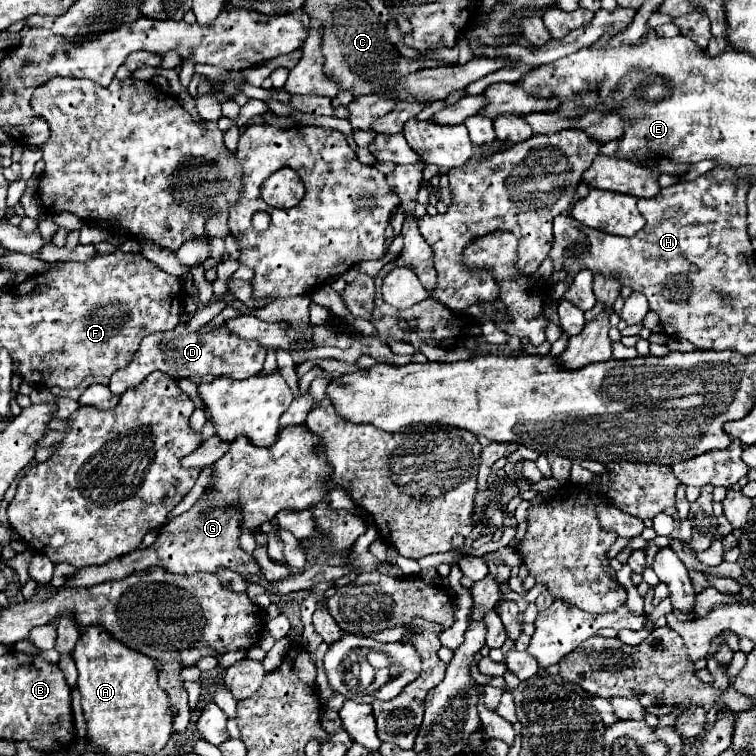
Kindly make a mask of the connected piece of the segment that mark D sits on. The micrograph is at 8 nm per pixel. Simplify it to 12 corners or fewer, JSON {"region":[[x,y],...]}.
{"region":[[225,325],[211,331],[153,333],[125,371],[115,395],[151,371],[171,379],[247,379],[263,369],[265,347]]}

